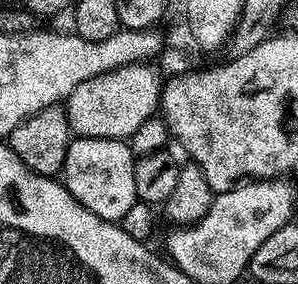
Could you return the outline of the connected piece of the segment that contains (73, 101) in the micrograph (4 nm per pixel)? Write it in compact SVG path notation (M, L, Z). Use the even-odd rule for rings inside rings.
M138 63L117 67L113 71L105 71L93 79L85 79L68 95L65 102L69 127L75 137L114 137L116 139L129 139L141 123L150 117L156 116L161 105L161 76L151 63Z

